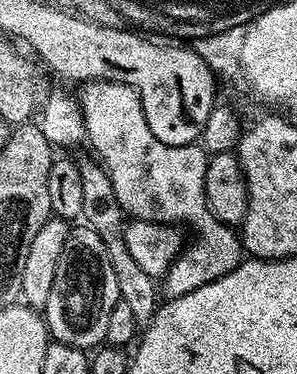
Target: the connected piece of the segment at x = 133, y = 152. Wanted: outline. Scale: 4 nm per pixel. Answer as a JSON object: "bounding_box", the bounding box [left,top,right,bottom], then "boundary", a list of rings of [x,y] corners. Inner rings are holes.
{"bounding_box":[77,79,245,297],"boundary":[[[97,79],[82,84],[78,91],[77,108],[78,114],[81,116],[81,127],[85,132],[86,142],[88,144],[91,142],[98,162],[106,167],[107,176],[113,181],[113,193],[117,193],[117,201],[123,206],[124,212],[131,219],[182,225],[188,232],[191,230],[195,234],[192,239],[190,236],[183,252],[175,258],[166,275],[162,276],[162,290],[164,292],[167,290],[166,294],[171,297],[193,293],[193,289],[201,289],[201,285],[209,285],[213,281],[217,281],[217,277],[225,277],[225,273],[237,269],[237,265],[242,263],[245,258],[240,232],[227,223],[221,222],[217,217],[213,217],[213,213],[207,208],[205,169],[209,158],[208,152],[204,151],[198,142],[178,147],[157,141],[157,137],[153,137],[153,133],[149,129],[149,121],[145,121],[139,94],[132,84],[111,83],[108,79]]]}

